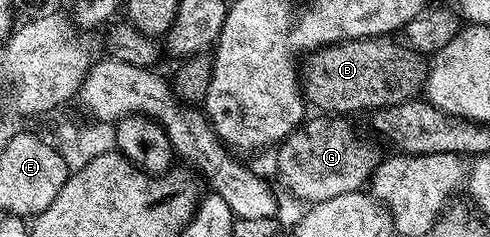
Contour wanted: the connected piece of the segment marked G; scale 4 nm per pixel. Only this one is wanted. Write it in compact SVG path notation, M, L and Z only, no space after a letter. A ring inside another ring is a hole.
M316 116L316 119L305 121L294 133L279 143L276 154L276 178L296 198L301 198L304 204L315 204L322 200L330 200L334 196L355 194L360 186L369 181L372 173L381 161L379 154L372 146L352 138L352 130L347 126L345 119L340 116Z

